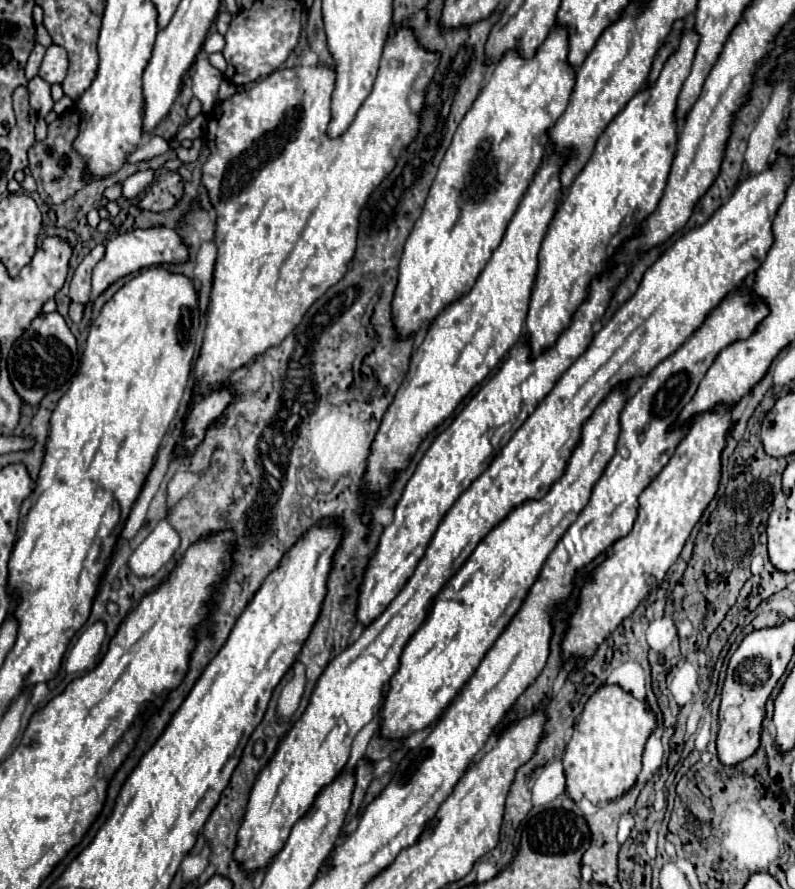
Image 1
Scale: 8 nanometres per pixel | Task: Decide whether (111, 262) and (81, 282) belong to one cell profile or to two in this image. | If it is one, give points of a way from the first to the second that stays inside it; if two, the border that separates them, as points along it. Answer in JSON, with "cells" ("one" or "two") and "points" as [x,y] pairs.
{"cells":"two","points":[[90,300],[92,271],[93,268],[97,265],[97,262],[99,262],[99,260],[101,260],[101,258],[105,255],[104,244]]}

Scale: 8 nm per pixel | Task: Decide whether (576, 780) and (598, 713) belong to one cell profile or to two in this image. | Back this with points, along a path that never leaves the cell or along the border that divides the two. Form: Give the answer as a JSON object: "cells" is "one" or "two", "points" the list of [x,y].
{"cells":"one","points":[[582,781]]}

